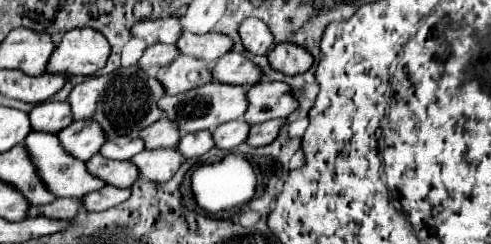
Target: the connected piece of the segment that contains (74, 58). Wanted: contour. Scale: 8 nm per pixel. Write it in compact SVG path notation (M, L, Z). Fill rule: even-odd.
M87 28L87 30L69 30L63 34L61 42L55 46L49 62L47 72L53 74L67 74L67 76L95 76L107 62L107 54L111 52L111 46L107 46L107 38L103 34Z

